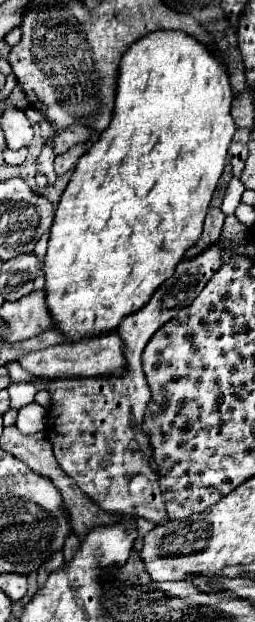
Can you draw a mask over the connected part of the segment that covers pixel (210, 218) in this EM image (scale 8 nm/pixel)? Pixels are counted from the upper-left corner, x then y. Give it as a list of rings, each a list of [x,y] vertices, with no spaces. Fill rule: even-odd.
[[[209,208],[207,218],[205,218],[205,226],[203,226],[203,234],[199,238],[199,242],[195,242],[195,246],[191,246],[185,252],[185,258],[195,258],[197,254],[201,254],[209,244],[217,242],[217,238],[221,236],[221,228],[225,222],[225,214],[221,212],[221,208]]]

